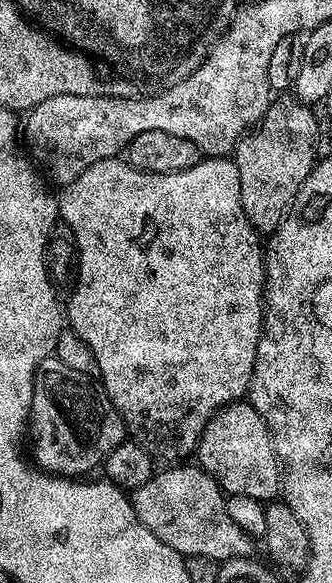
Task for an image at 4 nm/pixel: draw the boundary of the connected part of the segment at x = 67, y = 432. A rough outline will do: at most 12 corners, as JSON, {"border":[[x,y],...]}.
{"border":[[50,358],[33,375],[38,465],[81,478],[127,433],[100,383]]}

